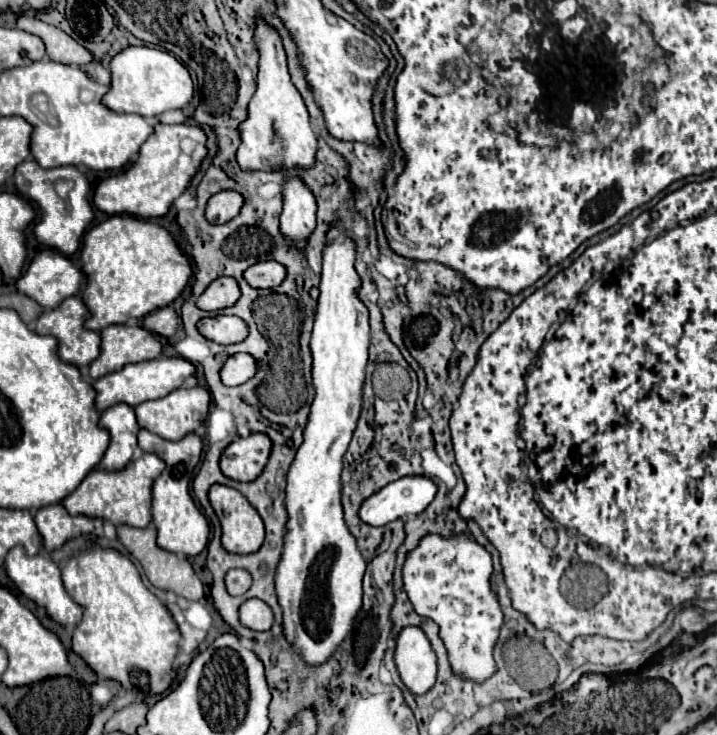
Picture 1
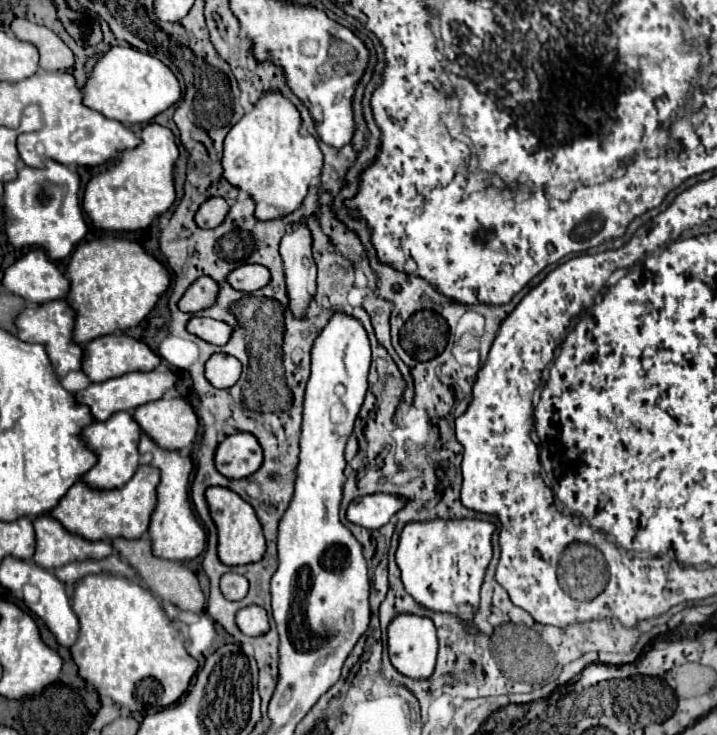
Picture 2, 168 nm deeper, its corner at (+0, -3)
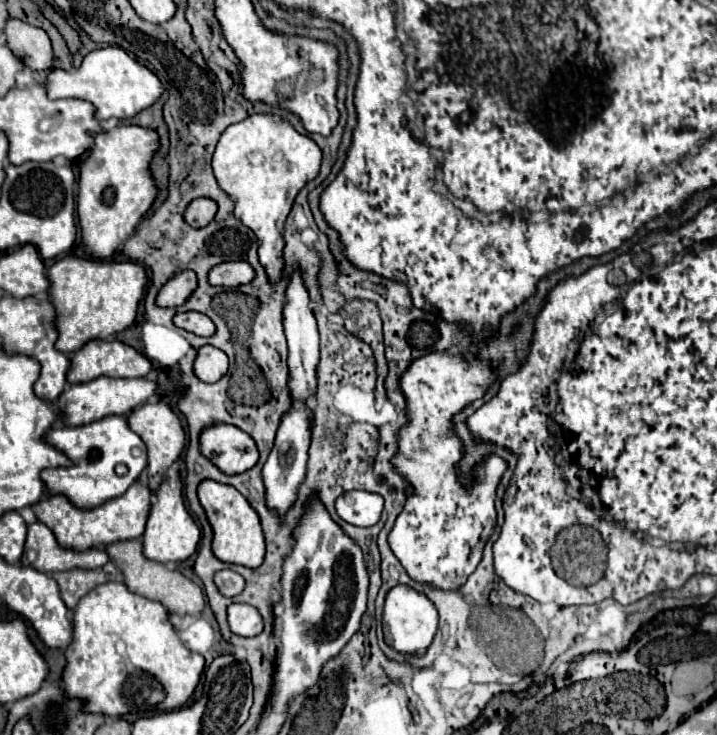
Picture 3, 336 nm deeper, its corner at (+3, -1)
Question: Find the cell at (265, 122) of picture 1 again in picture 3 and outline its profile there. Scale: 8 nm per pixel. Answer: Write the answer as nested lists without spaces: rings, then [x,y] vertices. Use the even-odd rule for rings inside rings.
[[[255,113],[235,125],[229,125],[217,143],[217,149],[213,153],[213,171],[215,171],[217,183],[227,195],[235,197],[237,201],[235,217],[241,219],[241,223],[247,225],[257,235],[259,261],[265,265],[271,281],[277,281],[283,269],[283,259],[281,259],[283,223],[293,207],[297,193],[317,177],[319,165],[321,165],[321,149],[317,147],[317,143],[311,137],[297,133],[287,119],[277,119],[271,113]]]

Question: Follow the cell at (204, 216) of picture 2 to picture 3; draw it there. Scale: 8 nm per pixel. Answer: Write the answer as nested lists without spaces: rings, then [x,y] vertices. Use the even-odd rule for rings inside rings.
[[[201,197],[201,199],[193,199],[185,211],[185,221],[199,229],[199,227],[205,227],[213,221],[217,213],[217,203],[213,199],[207,199],[207,197]]]

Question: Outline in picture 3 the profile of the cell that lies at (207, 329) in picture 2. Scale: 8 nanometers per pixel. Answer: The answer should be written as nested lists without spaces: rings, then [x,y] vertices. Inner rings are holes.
[[[187,311],[187,313],[177,313],[173,317],[173,323],[185,331],[191,331],[195,335],[201,335],[201,337],[211,337],[215,335],[215,325],[213,321],[203,315],[203,313],[197,313],[197,311]]]

